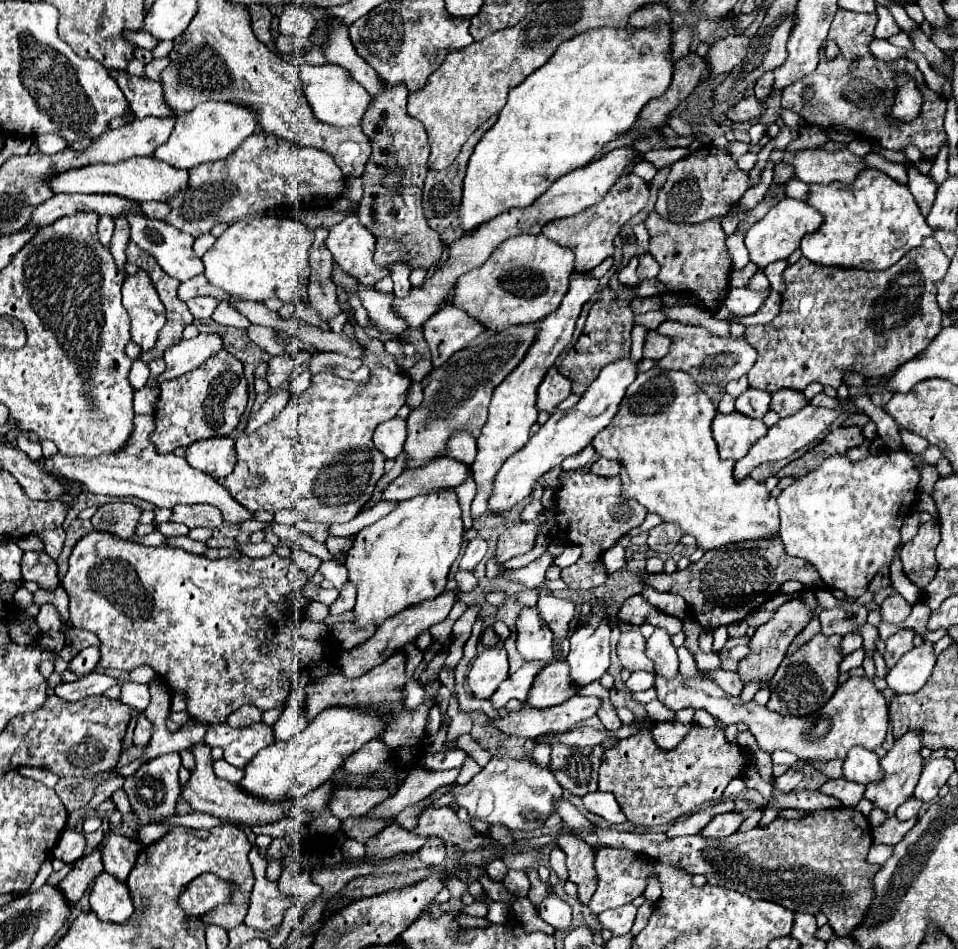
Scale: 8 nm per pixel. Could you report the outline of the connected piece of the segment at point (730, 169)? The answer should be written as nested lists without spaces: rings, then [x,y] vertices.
[[[707,146],[693,152],[671,166],[665,186],[659,190],[655,212],[667,222],[675,224],[697,224],[709,218],[723,218],[729,206],[739,200],[749,188],[747,172],[743,172],[727,150]]]

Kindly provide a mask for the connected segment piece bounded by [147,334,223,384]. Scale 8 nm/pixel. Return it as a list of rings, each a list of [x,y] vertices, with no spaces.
[[[199,334],[191,340],[181,340],[179,344],[167,348],[167,352],[165,352],[165,362],[167,362],[165,374],[161,374],[159,380],[149,378],[147,384],[161,384],[161,382],[177,378],[189,370],[195,370],[197,366],[203,364],[203,360],[211,358],[221,348],[223,348],[221,334]]]

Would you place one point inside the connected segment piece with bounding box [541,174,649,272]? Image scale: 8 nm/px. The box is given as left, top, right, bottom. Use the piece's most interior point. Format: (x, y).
(590, 235)

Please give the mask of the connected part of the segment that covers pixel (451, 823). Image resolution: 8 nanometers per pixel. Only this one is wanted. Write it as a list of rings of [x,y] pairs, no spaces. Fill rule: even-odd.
[[[449,806],[427,810],[411,832],[415,836],[431,836],[431,834],[441,836],[443,840],[451,842],[457,850],[475,850],[477,846],[491,844],[489,836],[477,838],[475,830],[471,830],[467,824],[459,822],[457,814]]]

